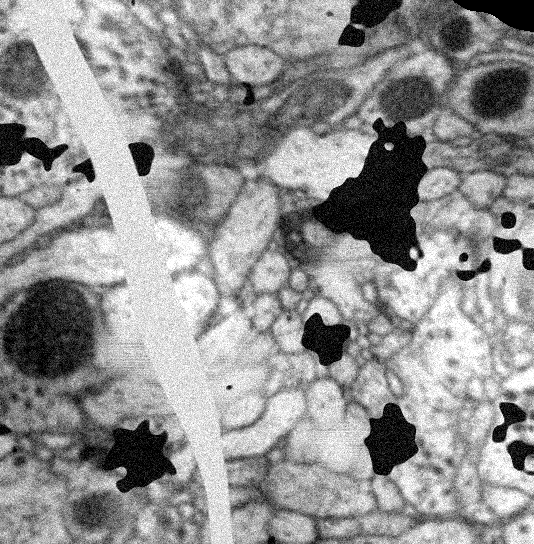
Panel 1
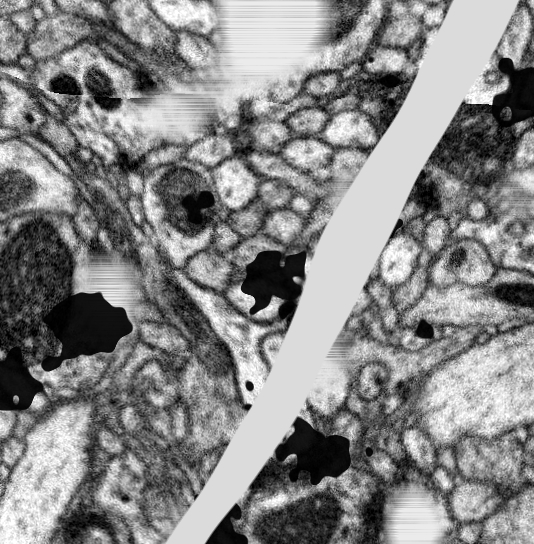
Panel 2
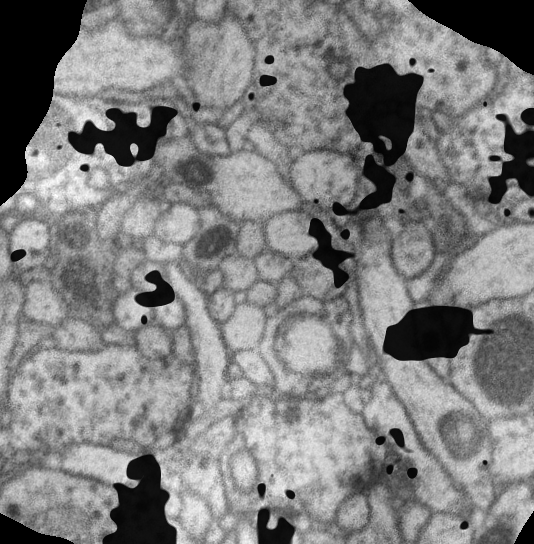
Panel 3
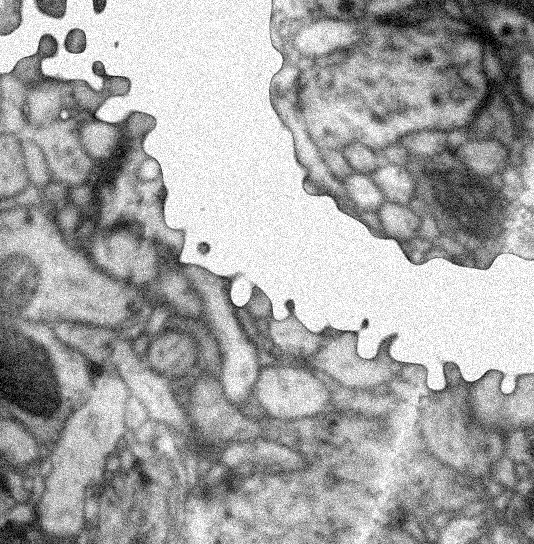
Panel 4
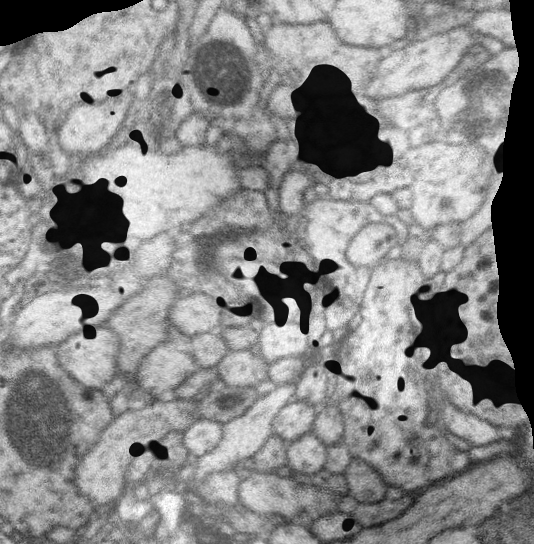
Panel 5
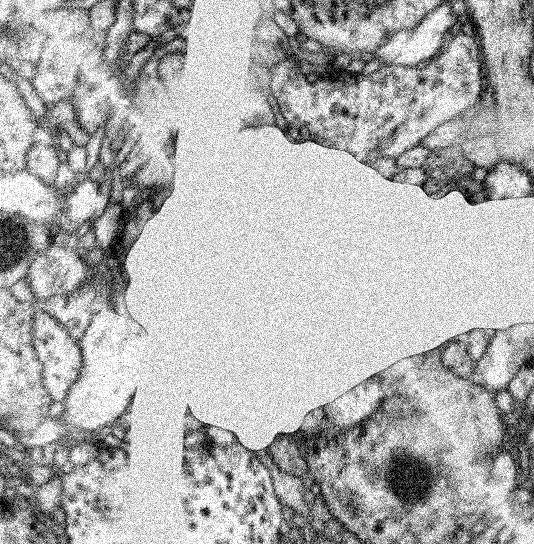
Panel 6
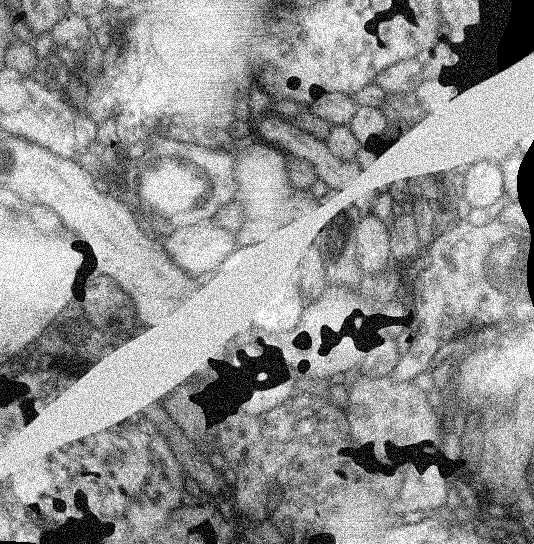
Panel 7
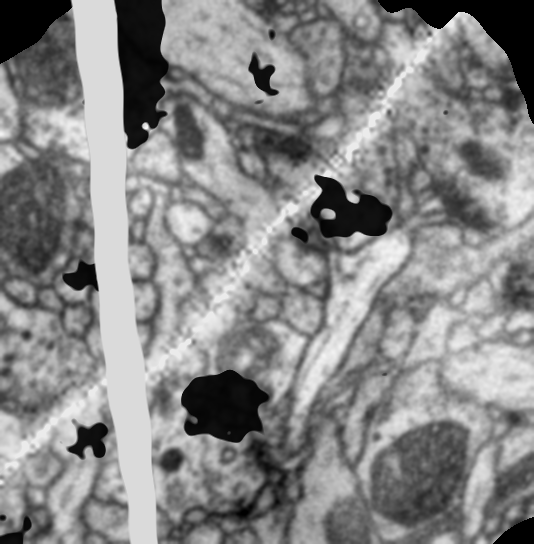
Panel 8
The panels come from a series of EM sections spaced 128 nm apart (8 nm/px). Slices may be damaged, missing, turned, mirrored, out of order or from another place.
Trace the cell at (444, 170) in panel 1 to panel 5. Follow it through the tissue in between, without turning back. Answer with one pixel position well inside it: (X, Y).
(296, 181)

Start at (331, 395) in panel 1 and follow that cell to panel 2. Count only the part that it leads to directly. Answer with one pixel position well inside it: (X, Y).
(310, 154)

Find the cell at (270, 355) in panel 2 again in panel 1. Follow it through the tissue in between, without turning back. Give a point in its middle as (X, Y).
(127, 312)

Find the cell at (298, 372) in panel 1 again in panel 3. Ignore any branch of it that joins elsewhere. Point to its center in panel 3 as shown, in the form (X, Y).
(215, 239)

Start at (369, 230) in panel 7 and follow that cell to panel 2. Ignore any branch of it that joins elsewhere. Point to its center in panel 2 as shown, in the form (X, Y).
(399, 260)

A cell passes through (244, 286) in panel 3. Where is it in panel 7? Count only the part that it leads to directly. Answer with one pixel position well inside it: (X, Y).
(298, 209)

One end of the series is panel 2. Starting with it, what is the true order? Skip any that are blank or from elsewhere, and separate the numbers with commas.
2, 8, 4, 3, 7, 6, 5, 1

